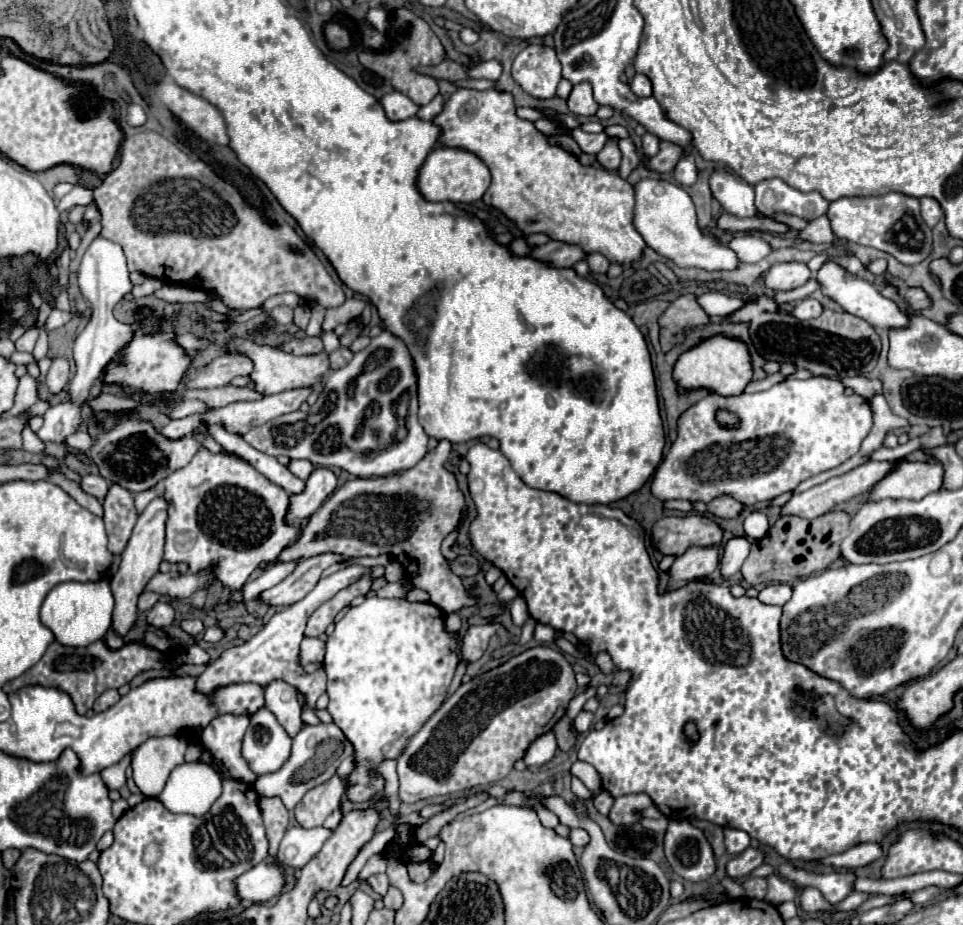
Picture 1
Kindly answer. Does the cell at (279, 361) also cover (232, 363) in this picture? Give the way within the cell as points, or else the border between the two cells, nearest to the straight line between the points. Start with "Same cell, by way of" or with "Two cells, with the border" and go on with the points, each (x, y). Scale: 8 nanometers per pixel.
Two cells, with the border (228, 352), (240, 353), (240, 355), (247, 355), (248, 359), (252, 360), (252, 363), (254, 363), (254, 369), (252, 369), (250, 375)

